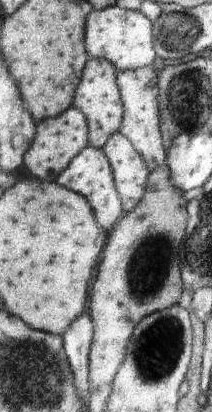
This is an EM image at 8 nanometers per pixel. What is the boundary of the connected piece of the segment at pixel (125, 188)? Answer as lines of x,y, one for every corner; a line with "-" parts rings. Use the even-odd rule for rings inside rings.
122,133
111,135
102,151
109,161
121,205
129,212
145,196
150,176
149,167
145,166
141,155

